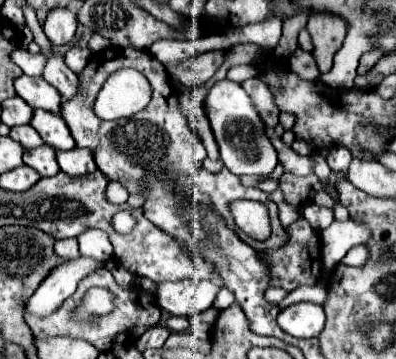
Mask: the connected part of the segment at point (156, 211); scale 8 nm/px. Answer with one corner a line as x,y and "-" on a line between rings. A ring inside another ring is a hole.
115,47
101,53
101,61
99,57
93,57
85,71
79,73
79,91
71,101
63,101
61,115
71,129
77,147
87,147
93,151
97,167
107,175
109,181
121,181
129,193
139,193
145,189
147,199
143,203
143,211
157,229
169,233
179,243
183,241
183,245
193,255
199,255
215,265
215,273
221,277
223,287
235,295
235,301
251,321
251,329
259,335
275,335
289,343
289,335
283,333
275,321
279,307
265,301
263,297
265,289
269,287
267,265
257,257
257,251
253,247
243,243
235,231
225,225
223,217
215,213
209,197
203,191
197,187
193,187
193,195
187,191
187,185
183,185
185,173
171,171
175,165
173,141
199,141
199,137
187,125
187,119
181,113
177,95
173,93
173,85
169,85
169,81
169,73
151,53
133,47
-
121,67
133,67
141,71
153,87
153,97
151,103
131,119
105,123
93,113
93,101
105,79

